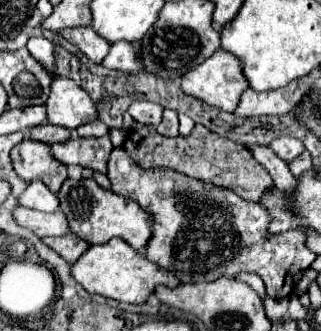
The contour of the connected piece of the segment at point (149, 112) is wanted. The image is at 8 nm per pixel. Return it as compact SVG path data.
M134 101L130 107L128 107L128 113L132 115L134 121L142 123L142 125L152 125L156 127L162 119L162 107L156 105L156 103L150 103L150 101Z

